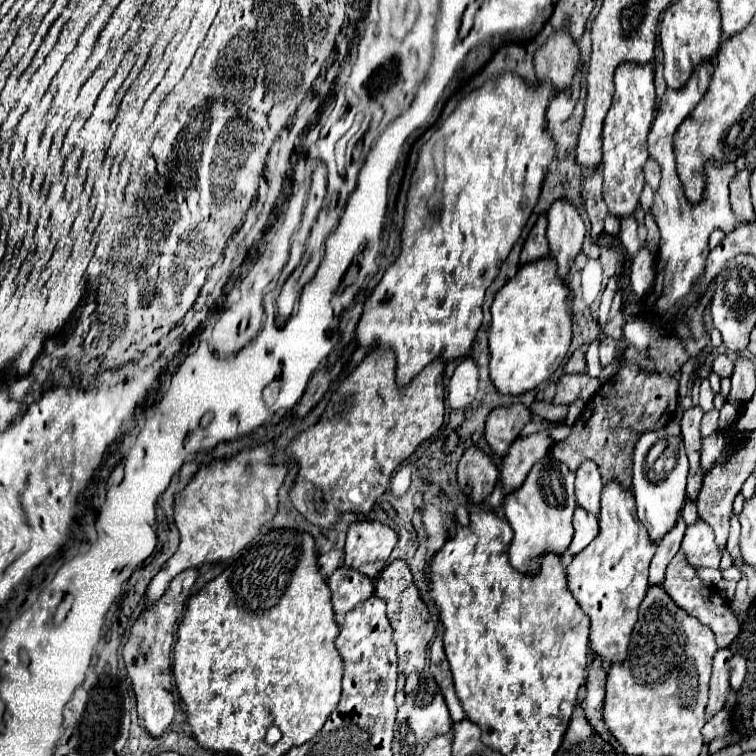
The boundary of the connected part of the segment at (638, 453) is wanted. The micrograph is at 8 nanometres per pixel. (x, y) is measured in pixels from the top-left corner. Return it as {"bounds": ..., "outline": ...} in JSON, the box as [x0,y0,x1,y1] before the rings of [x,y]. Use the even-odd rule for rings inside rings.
{"bounds":[631,422,689,542],"outline":[[[669,422],[663,430],[653,430],[653,432],[647,432],[647,434],[641,434],[639,436],[639,442],[635,442],[635,454],[633,454],[633,486],[631,486],[631,492],[635,496],[635,502],[637,502],[637,518],[643,522],[643,526],[647,528],[649,532],[649,538],[651,542],[659,542],[677,522],[679,518],[679,510],[681,506],[685,504],[685,484],[687,484],[687,472],[689,472],[689,460],[685,456],[685,450],[683,450],[683,444],[679,440],[677,444],[677,462],[673,466],[673,470],[661,480],[661,482],[651,482],[647,478],[647,468],[645,468],[645,456],[649,452],[649,448],[661,440],[661,438],[681,438],[681,430],[679,430],[679,424],[677,422]]]}

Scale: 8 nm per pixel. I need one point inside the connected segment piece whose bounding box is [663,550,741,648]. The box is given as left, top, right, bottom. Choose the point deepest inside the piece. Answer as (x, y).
(681, 582)

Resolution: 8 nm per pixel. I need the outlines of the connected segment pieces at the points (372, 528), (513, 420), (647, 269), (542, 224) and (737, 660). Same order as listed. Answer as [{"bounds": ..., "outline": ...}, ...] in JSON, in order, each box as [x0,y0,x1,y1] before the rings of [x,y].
[{"bounds":[345,520,397,578],"outline":[[[357,520],[349,526],[345,542],[345,566],[375,578],[387,564],[397,544],[397,532],[379,520]]]},{"bounds":[485,404,531,456],"outline":[[[513,404],[509,408],[495,408],[487,416],[485,440],[495,456],[505,456],[511,442],[519,438],[521,428],[531,420],[531,412],[523,404]]]},{"bounds":[631,248,655,298],"outline":[[[641,248],[631,264],[631,288],[637,298],[645,298],[655,282],[655,260],[647,248]]]},{"bounds":[521,216,549,264],"outline":[[[541,216],[541,220],[535,224],[535,228],[531,230],[531,234],[529,234],[529,238],[527,238],[525,246],[523,246],[521,264],[529,264],[529,262],[535,262],[535,260],[541,260],[543,256],[549,254],[545,232],[547,232],[547,220],[545,220],[545,216]]]},{"bounds":[731,654,745,692],"outline":[[[735,654],[731,658],[731,688],[737,692],[743,684],[743,678],[745,678],[745,658],[741,654]]]}]

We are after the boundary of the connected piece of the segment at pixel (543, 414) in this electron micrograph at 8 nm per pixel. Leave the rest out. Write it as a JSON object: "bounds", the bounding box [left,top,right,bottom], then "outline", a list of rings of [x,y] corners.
{"bounds":[531,402,569,422],"outline":[[[535,402],[531,406],[531,410],[533,410],[535,416],[539,416],[539,418],[543,418],[547,422],[553,422],[553,420],[557,420],[561,416],[567,416],[569,408],[567,406],[555,406],[551,402]]]}

